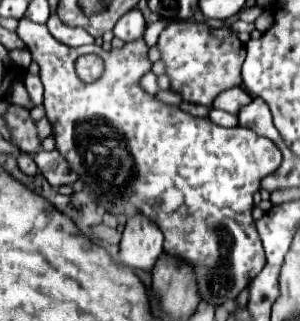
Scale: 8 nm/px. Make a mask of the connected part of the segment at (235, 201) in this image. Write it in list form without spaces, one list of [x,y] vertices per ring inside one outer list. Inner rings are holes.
[[[26,17],[18,21],[16,33],[30,49],[32,59],[40,65],[44,107],[46,117],[54,127],[56,149],[66,157],[80,179],[86,181],[86,189],[96,201],[100,201],[102,209],[110,211],[112,215],[132,217],[142,213],[152,217],[152,221],[164,233],[166,253],[186,259],[196,269],[202,303],[220,305],[228,297],[238,297],[238,293],[252,281],[252,277],[260,273],[262,265],[266,263],[262,241],[252,219],[252,195],[260,189],[260,179],[270,175],[282,163],[278,147],[270,139],[260,137],[246,127],[220,127],[208,117],[194,117],[180,107],[166,105],[156,95],[146,93],[140,87],[140,79],[152,69],[152,63],[148,59],[148,45],[142,37],[110,51],[104,51],[98,45],[68,47],[56,41],[46,25],[34,23]],[[86,53],[100,55],[106,65],[104,75],[94,83],[82,83],[74,69],[76,59]],[[170,185],[184,193],[184,203],[172,215],[166,215],[158,205],[160,193]]]

